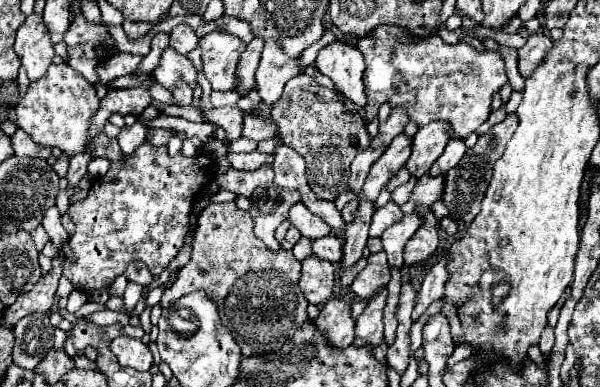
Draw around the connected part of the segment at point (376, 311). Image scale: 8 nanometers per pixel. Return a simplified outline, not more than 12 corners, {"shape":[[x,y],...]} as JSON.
{"shape":[[388,290],[368,300],[356,336],[372,346],[384,340],[382,316]]}

